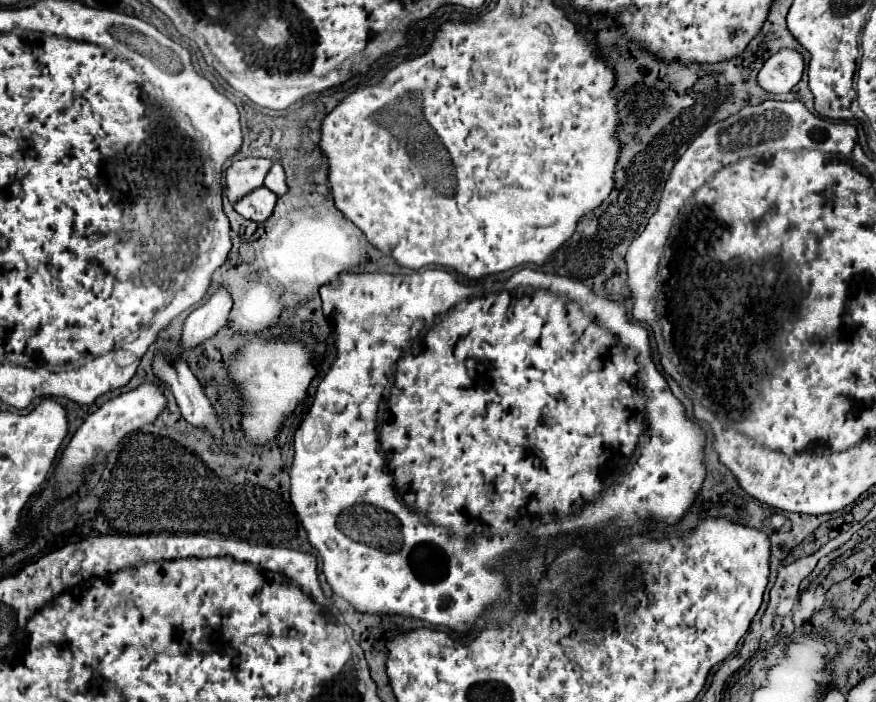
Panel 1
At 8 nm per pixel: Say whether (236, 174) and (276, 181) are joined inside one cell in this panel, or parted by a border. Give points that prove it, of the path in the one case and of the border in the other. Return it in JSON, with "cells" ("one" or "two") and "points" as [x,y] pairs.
{"cells":"two","points":[[263,185],[264,180],[266,179],[268,172],[270,171],[270,168],[273,166],[273,163]]}

